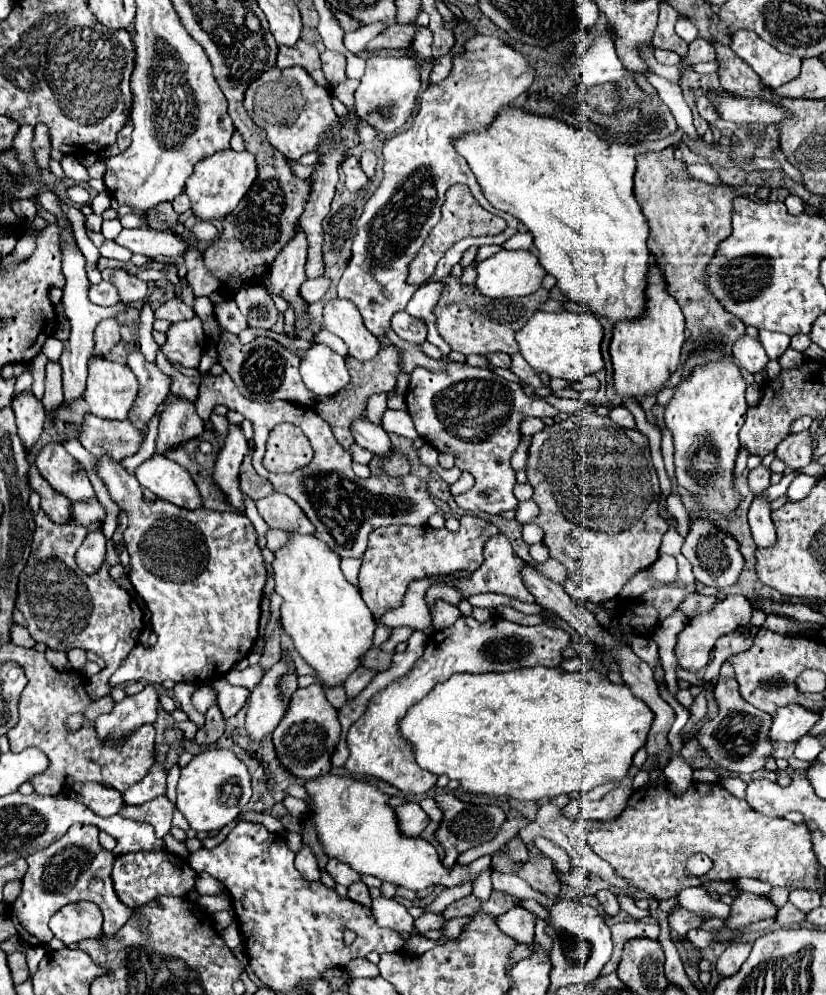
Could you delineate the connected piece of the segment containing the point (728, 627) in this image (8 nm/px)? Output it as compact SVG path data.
M726 596L720 604L714 606L714 610L710 614L702 614L702 616L696 616L678 636L678 644L676 644L676 656L678 656L678 664L684 668L684 670L700 670L704 668L708 662L710 662L710 652L716 644L716 640L732 630L736 630L738 626L746 626L750 624L750 618L752 618L752 604L748 602L746 596Z

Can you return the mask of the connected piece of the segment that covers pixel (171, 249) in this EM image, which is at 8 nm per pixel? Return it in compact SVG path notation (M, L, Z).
M122 230L116 244L128 248L132 254L146 254L150 258L158 254L178 256L186 250L186 240L180 240L170 230Z

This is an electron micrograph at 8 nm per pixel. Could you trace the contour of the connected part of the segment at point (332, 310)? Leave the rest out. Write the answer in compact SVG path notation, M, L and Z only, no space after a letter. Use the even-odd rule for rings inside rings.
M334 298L324 306L324 328L342 338L348 352L360 362L372 360L382 348L380 340L364 326L358 308L354 308L350 300Z

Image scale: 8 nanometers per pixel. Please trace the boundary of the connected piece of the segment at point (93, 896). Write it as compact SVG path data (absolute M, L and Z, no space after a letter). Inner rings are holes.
M86 830L84 834L88 836L64 836L50 844L50 848L34 852L26 858L28 872L22 880L22 892L8 908L10 920L14 922L22 942L30 946L46 946L54 938L52 930L48 928L48 920L52 918L52 914L58 912L60 906L78 900L90 900L100 906L104 914L104 936L112 936L114 932L118 932L118 928L130 918L132 908L126 908L112 888L110 872L114 854L106 852L98 844L98 836L92 836L92 830ZM66 840L72 846L66 846Z

